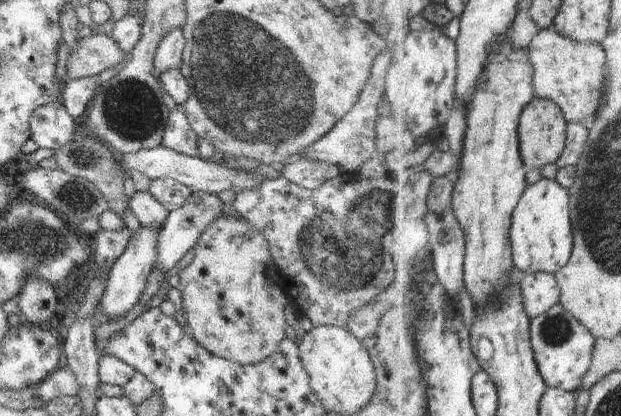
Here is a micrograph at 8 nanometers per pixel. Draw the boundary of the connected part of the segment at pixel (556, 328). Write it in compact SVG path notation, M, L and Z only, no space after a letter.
M561 303L532 321L532 344L548 387L561 388L568 392L581 389L585 376L592 368L596 343L592 330Z

